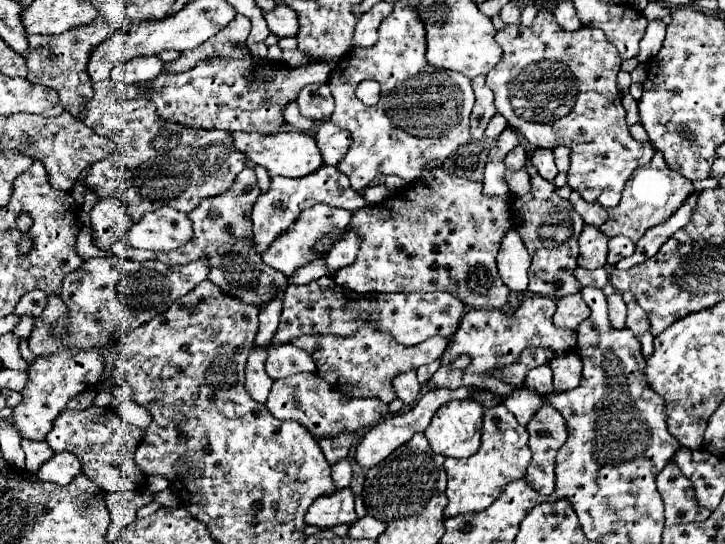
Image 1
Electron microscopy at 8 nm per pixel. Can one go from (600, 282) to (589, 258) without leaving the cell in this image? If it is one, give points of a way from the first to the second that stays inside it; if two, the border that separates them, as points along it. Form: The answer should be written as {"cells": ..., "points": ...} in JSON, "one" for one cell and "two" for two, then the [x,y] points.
{"cells":"two","points":[[578,267],[582,267],[588,270],[596,270],[596,268],[601,267],[608,268]]}

